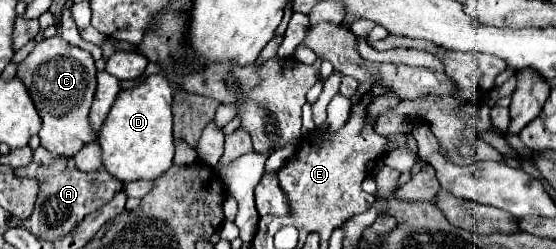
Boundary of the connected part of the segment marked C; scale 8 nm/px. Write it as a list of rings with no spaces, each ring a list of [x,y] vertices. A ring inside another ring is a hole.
[[[59,36],[45,38],[37,42],[31,54],[17,66],[17,78],[27,86],[27,92],[43,120],[39,138],[45,150],[57,156],[75,156],[85,144],[95,140],[87,116],[95,98],[97,68],[89,52],[67,44]]]

